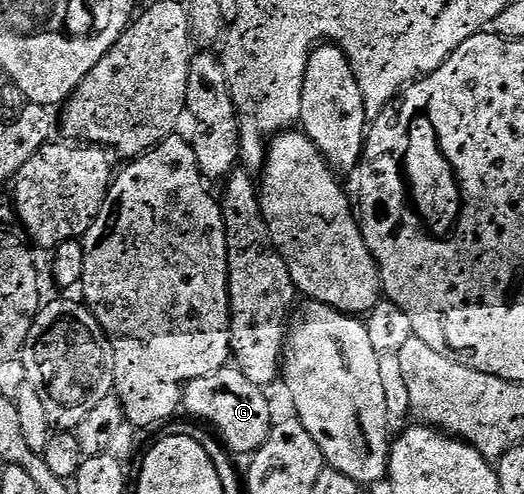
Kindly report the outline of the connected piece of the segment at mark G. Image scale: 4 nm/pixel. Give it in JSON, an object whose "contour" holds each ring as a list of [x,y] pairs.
{"contour":[[[224,367],[209,376],[188,382],[184,386],[182,406],[185,413],[187,411],[195,417],[207,419],[221,429],[221,435],[226,445],[239,455],[246,454],[245,456],[248,456],[254,454],[267,441],[273,428],[270,398],[260,386],[249,380],[237,367]]]}

